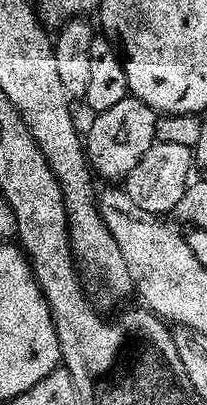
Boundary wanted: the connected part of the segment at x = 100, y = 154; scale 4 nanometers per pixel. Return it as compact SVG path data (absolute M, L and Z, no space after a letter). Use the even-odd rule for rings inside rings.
M127 96L121 99L121 103L116 103L114 107L109 107L109 111L101 111L94 114L90 118L91 126L85 129L85 152L88 162L96 174L99 173L107 180L107 183L115 183L118 179L125 179L129 175L129 171L133 171L133 167L137 167L137 163L141 163L141 155L145 155L145 151L149 151L149 147L154 145L155 139L155 122L157 114L141 99Z

